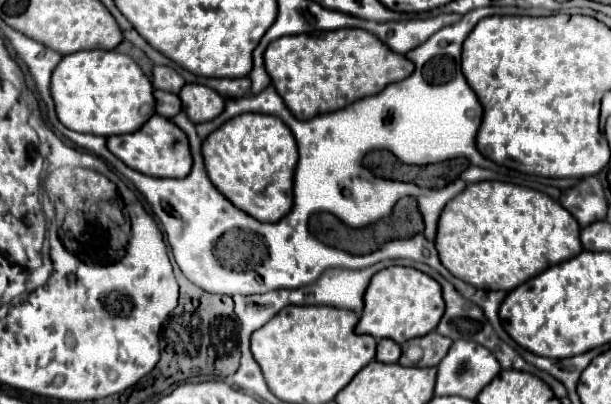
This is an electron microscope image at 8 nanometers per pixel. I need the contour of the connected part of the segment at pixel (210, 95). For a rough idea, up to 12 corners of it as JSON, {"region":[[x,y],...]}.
{"region":[[196,83],[180,91],[184,113],[194,123],[218,117],[226,99]]}

